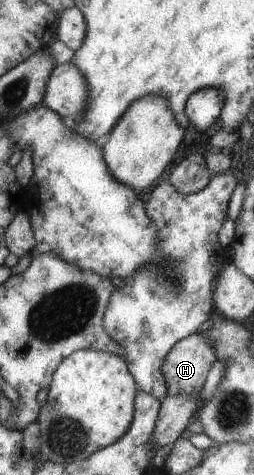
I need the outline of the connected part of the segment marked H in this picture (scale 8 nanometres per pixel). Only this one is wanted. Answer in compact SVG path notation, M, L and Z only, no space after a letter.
M201 331L179 340L166 355L161 368L167 394L199 396L216 360L210 340Z

